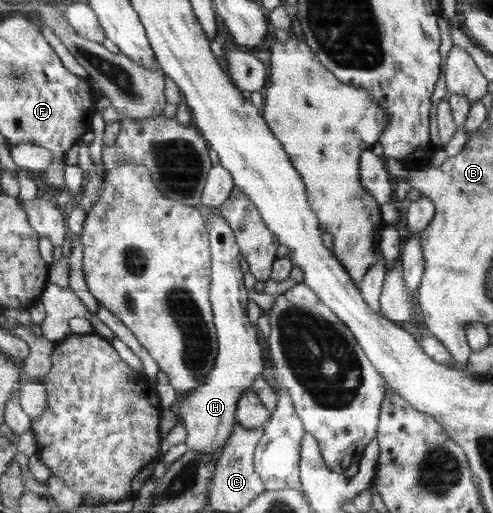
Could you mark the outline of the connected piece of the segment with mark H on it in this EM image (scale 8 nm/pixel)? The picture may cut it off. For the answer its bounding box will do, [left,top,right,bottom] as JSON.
[179,206,265,456]

